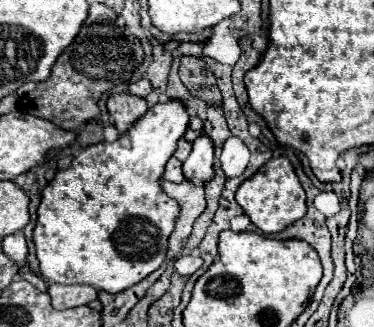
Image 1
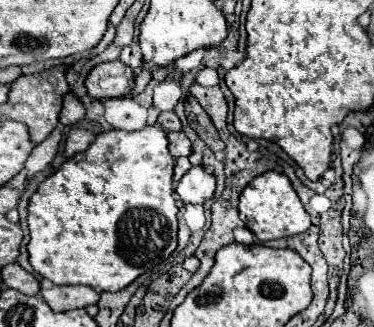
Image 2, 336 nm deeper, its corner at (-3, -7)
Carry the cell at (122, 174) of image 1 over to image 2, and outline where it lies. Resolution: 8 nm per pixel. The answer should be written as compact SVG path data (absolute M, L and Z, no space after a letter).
M143 127L139 131L117 131L111 129L107 133L99 133L97 141L89 145L89 149L75 153L71 159L67 159L53 175L49 175L39 187L37 191L31 195L29 199L29 207L27 207L27 223L29 223L29 233L31 239L27 243L27 251L29 251L29 263L31 267L45 279L53 281L55 285L89 285L97 291L121 291L125 289L129 283L133 283L139 275L143 275L145 271L153 269L159 261L165 261L177 247L177 205L173 199L173 165L175 159L171 157L169 149L167 149L167 131L159 129L159 127Z

